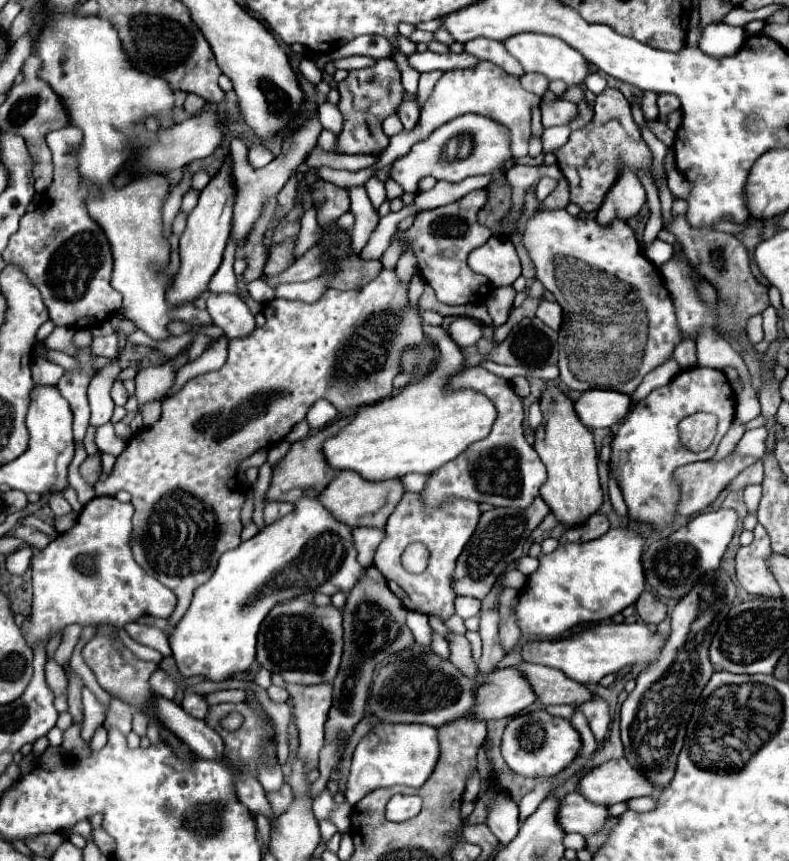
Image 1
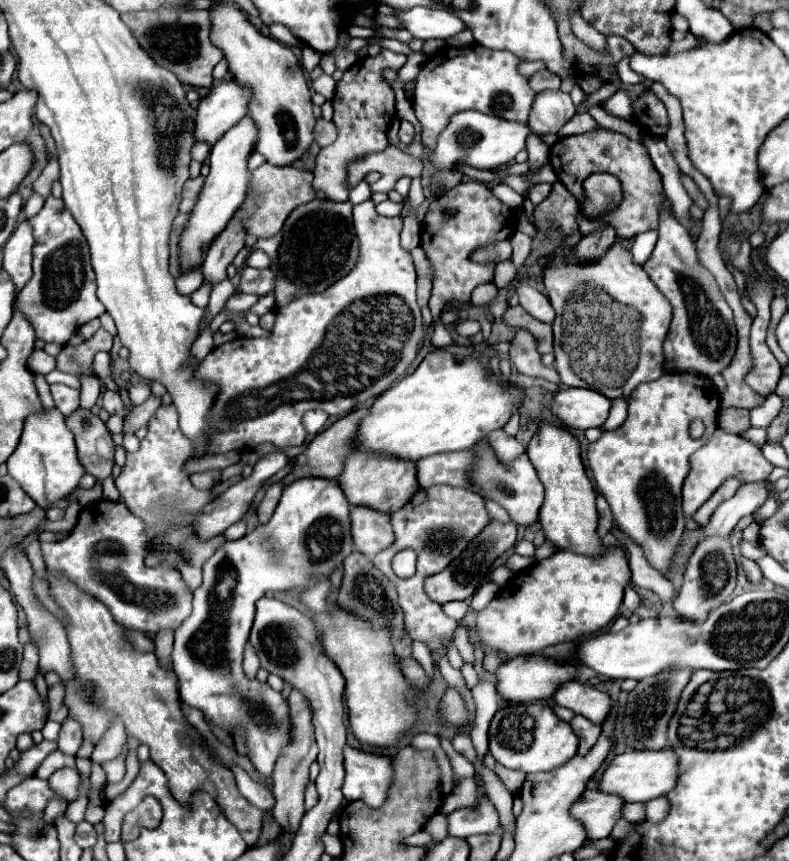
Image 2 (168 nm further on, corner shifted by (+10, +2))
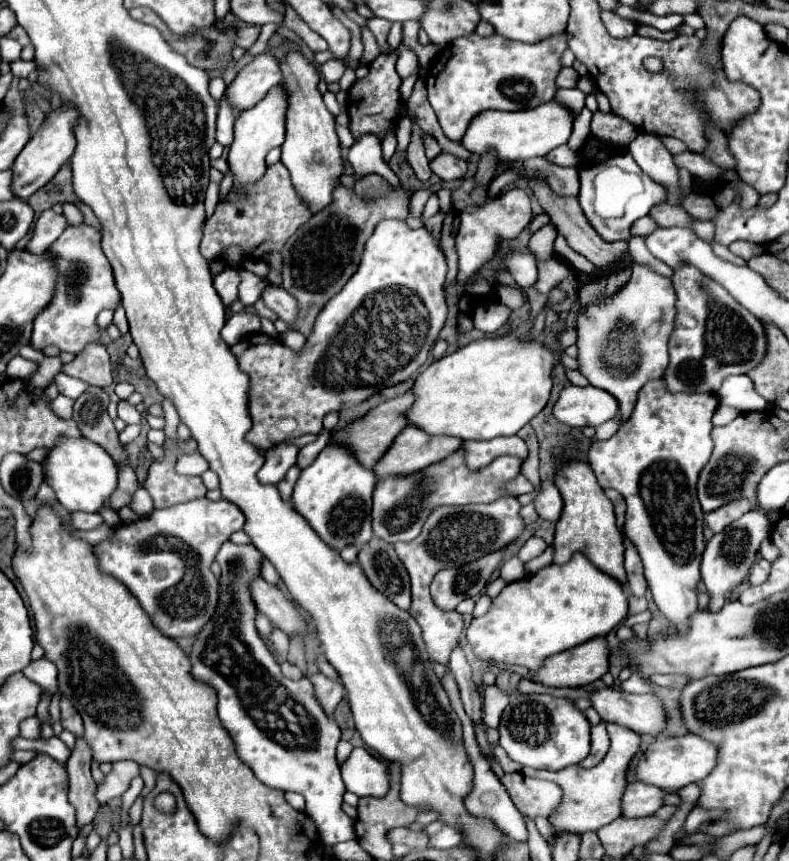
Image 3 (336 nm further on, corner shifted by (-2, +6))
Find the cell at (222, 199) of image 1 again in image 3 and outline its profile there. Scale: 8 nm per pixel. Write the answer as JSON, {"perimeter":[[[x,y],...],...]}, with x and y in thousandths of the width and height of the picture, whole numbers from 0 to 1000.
{"perimeter":[[[355,96],[355,99],[345,101],[337,108],[337,113],[332,117],[327,117],[322,124],[304,131],[304,136],[299,138],[299,145],[297,145],[297,166],[289,178],[289,192],[297,201],[297,213],[319,213],[319,210],[330,208],[330,203],[335,203],[337,178],[360,166],[362,124],[365,124],[365,106]]]}

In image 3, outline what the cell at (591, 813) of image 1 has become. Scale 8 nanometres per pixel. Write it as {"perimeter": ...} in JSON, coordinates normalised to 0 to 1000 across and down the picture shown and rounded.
{"perimeter":[[[811,907],[798,909],[796,916],[791,919],[788,947],[791,949],[829,947],[842,935],[842,926],[847,921],[857,921],[857,919],[842,919],[831,912],[819,912],[819,909],[811,909]]]}

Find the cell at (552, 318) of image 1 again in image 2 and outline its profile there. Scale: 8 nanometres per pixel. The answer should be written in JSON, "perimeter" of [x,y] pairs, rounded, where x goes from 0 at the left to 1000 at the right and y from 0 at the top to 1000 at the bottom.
{"perimeter":[[[657,331],[657,343],[659,343],[659,354],[682,373],[687,375],[700,375],[702,373],[702,359],[697,354],[697,350],[682,340],[679,336],[674,336],[672,331]]]}

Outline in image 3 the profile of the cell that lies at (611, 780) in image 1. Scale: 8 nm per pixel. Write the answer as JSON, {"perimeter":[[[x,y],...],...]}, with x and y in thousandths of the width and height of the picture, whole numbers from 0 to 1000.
{"perimeter":[[[867,854],[867,856],[847,856],[847,858],[834,858],[824,865],[819,877],[814,877],[806,900],[816,909],[826,909],[831,914],[842,914],[844,919],[859,919],[875,909],[890,907],[892,902],[900,900],[900,895],[910,886],[910,868],[887,854]]]}

